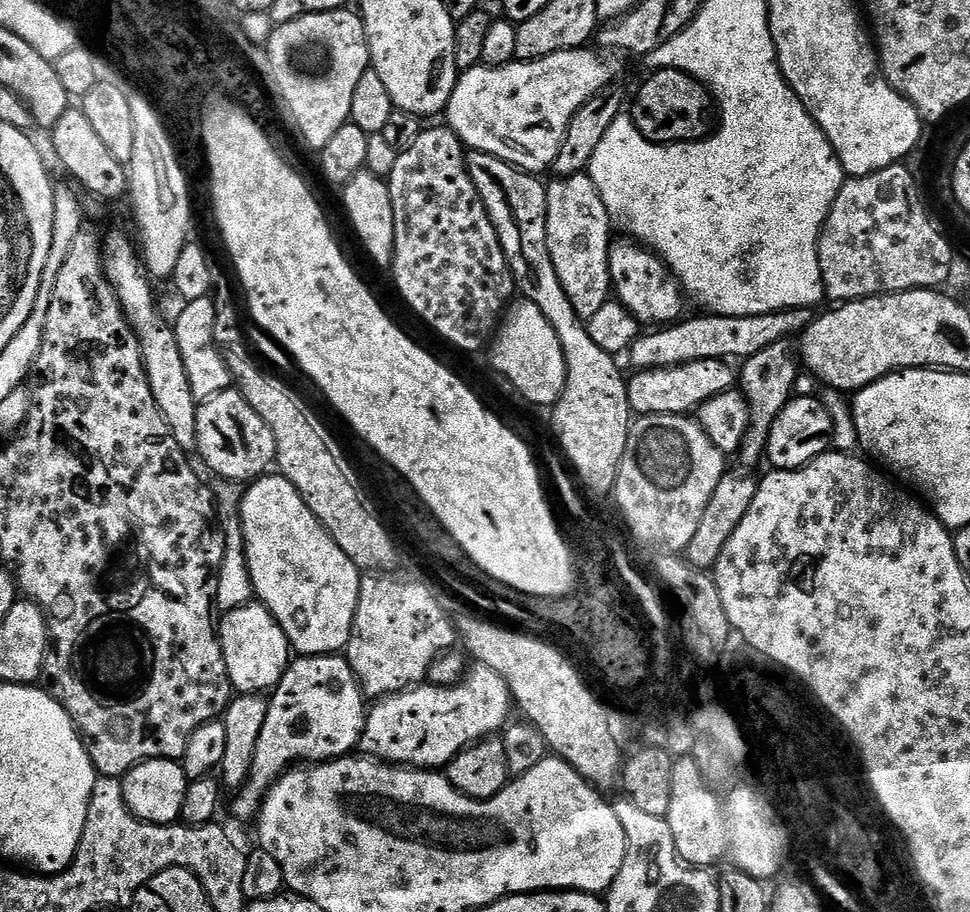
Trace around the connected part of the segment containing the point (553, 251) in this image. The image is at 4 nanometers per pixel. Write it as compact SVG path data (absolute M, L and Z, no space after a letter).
M587 172L553 181L547 185L546 246L550 250L550 262L554 262L554 274L558 274L570 306L587 322L610 299L612 292L608 254L614 243L614 225L602 194L598 194L598 186L594 186Z

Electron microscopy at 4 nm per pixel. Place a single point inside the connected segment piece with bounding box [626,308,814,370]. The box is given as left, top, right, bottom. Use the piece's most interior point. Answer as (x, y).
(710, 337)

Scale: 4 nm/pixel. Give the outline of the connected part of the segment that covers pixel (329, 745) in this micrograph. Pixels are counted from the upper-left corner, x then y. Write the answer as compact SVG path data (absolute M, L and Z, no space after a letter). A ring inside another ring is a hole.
M343 655L300 656L293 659L268 700L266 726L262 726L262 734L258 734L258 750L254 750L254 762L248 780L233 795L236 796L232 800L233 814L240 820L251 821L259 813L260 805L264 803L264 797L268 795L273 782L297 762L323 764L326 760L338 760L355 753L360 747L360 739L368 722L368 709L360 679Z

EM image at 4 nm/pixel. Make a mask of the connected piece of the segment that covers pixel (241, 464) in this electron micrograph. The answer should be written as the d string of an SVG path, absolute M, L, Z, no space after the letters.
M235 390L220 392L199 405L196 452L204 459L205 466L214 475L221 476L219 479L224 482L251 482L265 475L276 463L276 443L274 434L270 434L270 426L262 422L258 410L254 410L254 406L246 402L244 395Z

